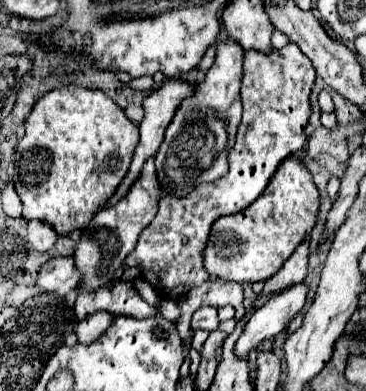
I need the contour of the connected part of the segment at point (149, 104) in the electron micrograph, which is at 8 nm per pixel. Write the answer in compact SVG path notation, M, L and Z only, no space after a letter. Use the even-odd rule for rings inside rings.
M168 79L162 87L150 91L150 95L148 95L148 97L144 99L144 103L142 103L142 105L144 105L144 119L142 119L142 123L140 123L140 143L138 143L138 147L136 147L136 151L134 151L134 157L132 157L132 163L130 163L130 169L128 169L124 181L118 185L118 189L114 191L114 195L108 199L108 205L114 205L114 201L118 201L118 197L124 197L126 189L128 189L128 187L134 183L134 179L140 175L140 169L142 169L144 161L146 161L148 157L154 157L154 155L156 155L156 151L158 151L158 147L160 147L160 143L162 143L162 139L164 139L164 131L166 131L166 127L170 125L170 121L172 121L178 105L180 105L186 97L192 97L192 95L194 95L194 83L188 83L186 79Z

